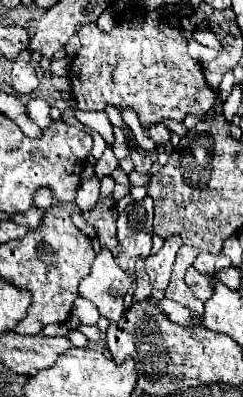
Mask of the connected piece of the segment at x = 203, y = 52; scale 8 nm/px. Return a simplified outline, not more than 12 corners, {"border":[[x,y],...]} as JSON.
{"border":[[188,40],[188,53],[198,62],[215,59],[218,52]]}

